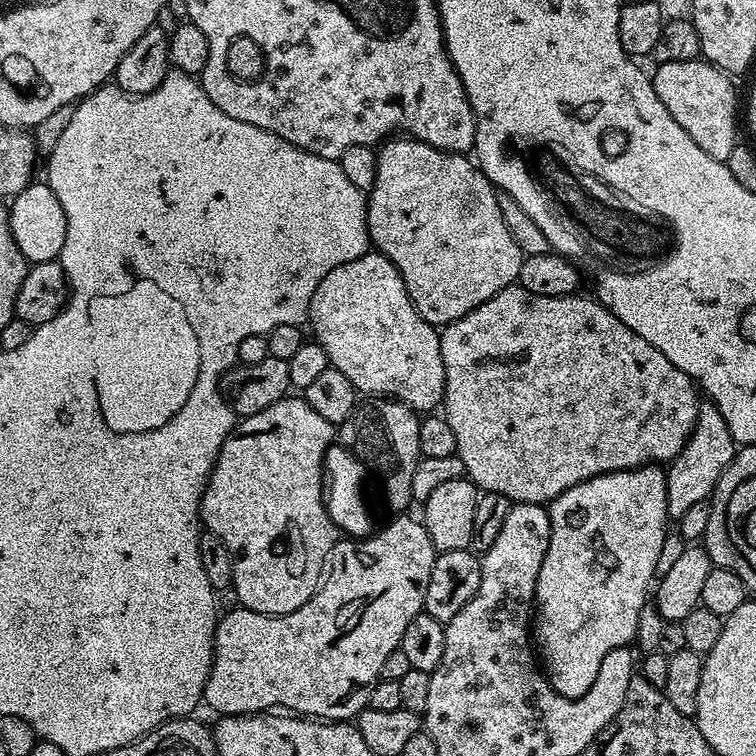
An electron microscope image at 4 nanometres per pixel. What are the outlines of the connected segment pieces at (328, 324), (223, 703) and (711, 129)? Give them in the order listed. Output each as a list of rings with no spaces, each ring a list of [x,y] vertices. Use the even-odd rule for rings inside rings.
[[[369,250],[354,262],[346,262],[330,270],[330,274],[318,282],[318,290],[314,290],[314,298],[308,307],[308,320],[312,324],[311,335],[326,352],[329,365],[342,370],[357,393],[372,398],[401,400],[420,414],[431,413],[443,405],[446,370],[442,362],[440,332],[426,322],[422,314],[418,314],[406,290],[406,282],[402,282],[402,274],[398,274],[390,258]]]
[[[400,514],[392,520],[384,529],[375,534],[368,535],[364,539],[340,538],[332,549],[330,563],[326,568],[326,579],[316,589],[315,594],[310,597],[298,610],[281,616],[267,616],[258,614],[249,608],[233,607],[233,612],[228,612],[219,617],[216,622],[216,633],[214,634],[214,646],[212,647],[212,673],[204,687],[205,705],[216,711],[220,716],[246,716],[253,712],[266,712],[269,710],[287,710],[292,714],[299,714],[305,718],[315,718],[325,722],[348,722],[359,716],[362,709],[368,707],[370,690],[374,690],[380,679],[382,662],[386,662],[386,654],[390,654],[402,642],[402,634],[406,626],[410,626],[410,618],[424,611],[424,599],[426,598],[426,586],[430,582],[430,570],[437,558],[436,547],[430,542],[430,534],[424,528],[419,519],[411,520],[411,515]]]
[[[703,58],[686,62],[656,64],[654,70],[656,72],[651,73],[652,85],[658,98],[662,98],[662,103],[666,105],[666,110],[670,110],[670,114],[674,114],[674,122],[678,122],[678,126],[682,126],[682,130],[686,130],[686,134],[690,134],[690,138],[694,138],[694,142],[698,142],[698,146],[702,146],[702,150],[706,150],[706,154],[710,154],[710,158],[727,162],[730,158],[730,150],[734,150],[734,146],[738,143],[736,88],[732,85],[733,77],[709,64]]]

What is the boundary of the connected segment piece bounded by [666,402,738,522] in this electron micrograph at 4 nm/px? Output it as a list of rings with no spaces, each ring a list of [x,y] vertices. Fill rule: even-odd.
[[[711,402],[701,403],[696,425],[688,435],[686,446],[666,468],[666,502],[673,521],[679,522],[686,510],[711,497],[718,478],[722,478],[722,470],[726,470],[735,458],[737,447],[736,439],[730,434],[730,426],[726,426],[726,418],[718,414]]]

